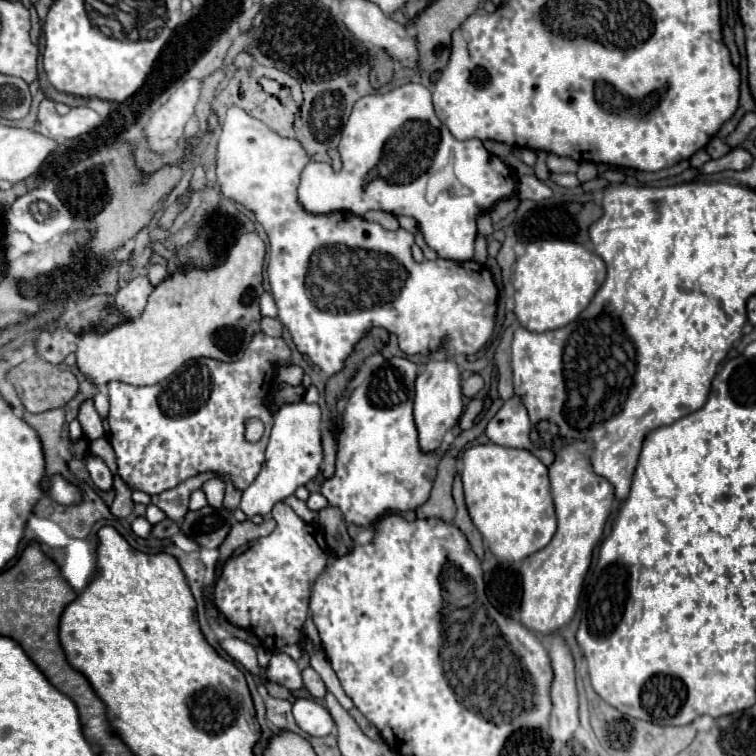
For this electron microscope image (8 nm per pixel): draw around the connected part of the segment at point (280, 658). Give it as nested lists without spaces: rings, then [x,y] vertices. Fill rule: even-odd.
[[[273,655],[271,657],[271,663],[269,663],[269,669],[267,671],[261,671],[269,681],[277,681],[281,683],[283,687],[291,689],[291,691],[297,691],[303,687],[303,677],[301,677],[301,669],[297,667],[297,663],[287,657],[287,655]]]

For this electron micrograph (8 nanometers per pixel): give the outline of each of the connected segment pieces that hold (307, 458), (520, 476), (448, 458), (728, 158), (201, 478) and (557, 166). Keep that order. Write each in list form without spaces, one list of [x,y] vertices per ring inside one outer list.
[[[305,401],[283,405],[275,415],[275,425],[269,437],[265,463],[257,479],[243,491],[243,499],[239,509],[251,519],[253,515],[269,515],[271,509],[293,495],[299,485],[307,485],[317,477],[323,461],[321,451],[321,411],[319,405],[309,405]]]
[[[495,443],[469,447],[463,453],[461,479],[469,515],[497,559],[523,561],[553,539],[557,517],[547,467],[531,451]]]
[[[451,451],[441,457],[439,471],[437,471],[437,477],[435,477],[435,483],[433,483],[433,491],[431,491],[427,503],[417,507],[417,517],[419,519],[439,517],[447,523],[453,521],[455,503],[453,503],[453,495],[451,495],[451,485],[453,485],[455,473],[457,473],[455,465],[457,465],[457,461],[455,461],[455,455]]]
[[[733,147],[727,155],[723,155],[719,159],[711,159],[709,163],[704,164],[700,168],[700,172],[707,175],[723,171],[723,169],[739,169],[741,171],[741,169],[747,169],[751,163],[753,163],[753,157],[747,149]]]
[[[199,473],[191,479],[187,479],[185,483],[177,485],[175,489],[163,491],[161,495],[153,495],[153,503],[175,523],[183,523],[183,515],[187,515],[187,503],[189,503],[189,495],[199,489],[205,481],[213,479],[213,477],[225,477],[223,473]]]
[[[549,153],[547,167],[549,167],[551,173],[575,173],[577,167],[579,167],[579,163],[573,161],[573,159],[567,159],[567,157],[559,157],[559,155]]]

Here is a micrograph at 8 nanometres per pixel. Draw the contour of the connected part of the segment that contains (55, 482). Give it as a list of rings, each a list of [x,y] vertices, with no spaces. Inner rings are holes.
[[[53,477],[51,479],[51,489],[49,489],[49,497],[61,505],[71,505],[71,503],[79,503],[81,501],[81,493],[77,487],[69,485],[63,477]]]

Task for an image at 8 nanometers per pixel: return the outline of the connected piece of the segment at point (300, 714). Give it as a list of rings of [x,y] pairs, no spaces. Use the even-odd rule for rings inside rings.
[[[297,699],[293,703],[293,717],[297,725],[309,735],[323,737],[335,731],[335,721],[331,719],[331,713],[311,699]]]

